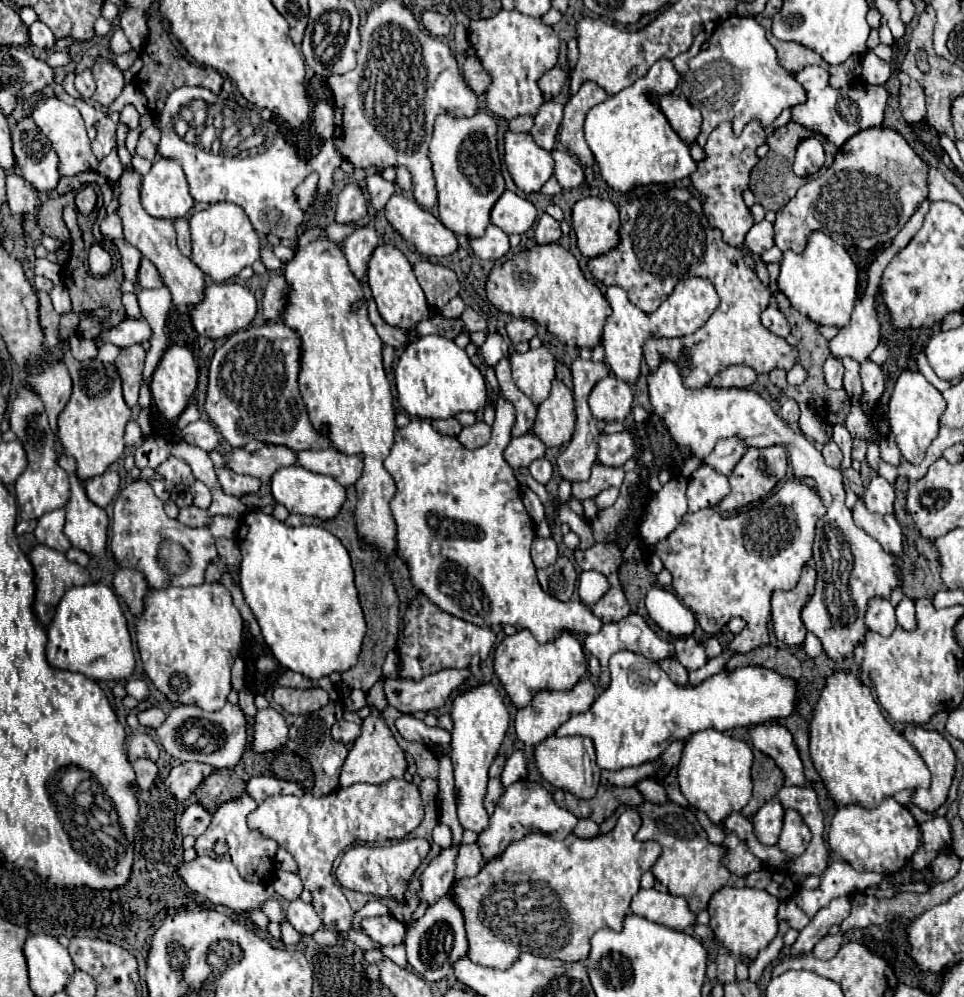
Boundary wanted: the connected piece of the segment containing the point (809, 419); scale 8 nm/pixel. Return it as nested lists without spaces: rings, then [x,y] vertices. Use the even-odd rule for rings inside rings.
[[[799,403],[800,417],[799,427],[807,438],[825,445],[830,436],[822,429],[822,421],[820,417],[807,405],[807,403]]]

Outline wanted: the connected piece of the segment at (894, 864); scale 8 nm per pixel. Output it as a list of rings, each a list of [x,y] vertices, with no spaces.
[[[887,797],[875,809],[863,809],[859,805],[839,809],[831,821],[829,847],[837,857],[853,865],[855,871],[873,871],[887,875],[899,871],[921,847],[921,829],[907,807]]]

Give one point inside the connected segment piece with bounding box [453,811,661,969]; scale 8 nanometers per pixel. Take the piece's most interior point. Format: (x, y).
(546, 897)

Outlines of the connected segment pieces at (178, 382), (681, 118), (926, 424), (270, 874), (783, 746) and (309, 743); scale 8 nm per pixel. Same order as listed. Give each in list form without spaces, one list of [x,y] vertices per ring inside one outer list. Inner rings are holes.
[[[171,345],[161,357],[153,379],[151,397],[167,421],[175,421],[187,407],[198,382],[198,365],[187,347]]]
[[[663,95],[657,97],[657,103],[661,111],[667,115],[671,127],[677,131],[677,135],[687,143],[693,145],[699,131],[701,131],[701,111],[693,107],[685,97],[675,97],[675,95]]]
[[[905,369],[899,375],[899,379],[893,387],[893,393],[891,393],[891,401],[889,401],[889,423],[891,423],[895,441],[901,449],[901,455],[909,463],[919,465],[923,461],[927,447],[937,437],[939,417],[943,415],[943,411],[945,411],[943,395],[919,371]]]
[[[243,795],[239,799],[223,803],[213,813],[213,821],[207,827],[207,831],[197,837],[195,851],[197,851],[197,855],[207,855],[207,857],[231,861],[237,867],[237,871],[241,873],[241,877],[245,881],[249,881],[249,883],[265,883],[265,885],[269,885],[273,881],[273,877],[275,877],[275,853],[277,853],[277,845],[275,845],[275,841],[259,837],[259,833],[255,833],[255,831],[251,831],[247,827],[245,817],[255,807],[257,807],[257,803],[249,795]]]
[[[777,723],[775,725],[755,725],[755,727],[751,727],[749,737],[751,737],[751,743],[755,749],[773,757],[775,763],[783,769],[787,787],[805,785],[803,763],[799,759],[791,733],[783,725],[777,725]]]
[[[285,671],[279,679],[277,679],[277,685],[289,685],[289,687],[301,687],[301,689],[307,689],[307,687],[323,687],[325,691],[329,691],[331,695],[331,701],[325,705],[325,707],[321,707],[321,709],[317,709],[317,711],[313,711],[313,713],[307,713],[307,715],[289,715],[287,717],[287,723],[289,723],[289,741],[287,741],[287,747],[291,749],[291,751],[295,751],[297,755],[301,755],[301,757],[305,757],[309,763],[311,763],[311,767],[313,767],[313,773],[315,773],[315,785],[313,785],[313,795],[315,797],[323,797],[323,795],[327,795],[327,793],[331,793],[331,791],[335,791],[337,789],[337,785],[339,785],[339,773],[341,773],[341,767],[343,767],[343,763],[345,763],[345,757],[347,757],[347,749],[345,749],[345,745],[343,743],[339,743],[339,741],[335,741],[333,737],[331,737],[331,727],[333,727],[333,723],[339,719],[337,715],[339,715],[339,711],[343,711],[343,707],[341,707],[341,697],[337,695],[337,689],[333,687],[333,683],[329,681],[329,677],[323,677],[323,679],[319,679],[319,681],[311,681],[311,679],[307,679],[307,677],[303,677],[303,675],[299,675],[299,673],[293,673],[293,671]]]

